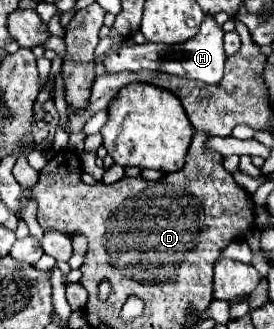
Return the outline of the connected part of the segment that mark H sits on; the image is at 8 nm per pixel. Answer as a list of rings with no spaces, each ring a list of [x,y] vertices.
[[[205,16],[199,32],[189,42],[183,42],[181,46],[165,46],[165,44],[151,44],[151,42],[141,44],[141,46],[121,44],[121,46],[113,48],[109,54],[105,54],[103,64],[105,64],[105,72],[109,72],[109,74],[123,72],[123,70],[131,70],[131,72],[157,70],[157,72],[175,74],[181,78],[217,84],[223,78],[225,60],[227,60],[227,56],[223,50],[223,30],[221,30],[221,26],[217,26],[213,16]]]

